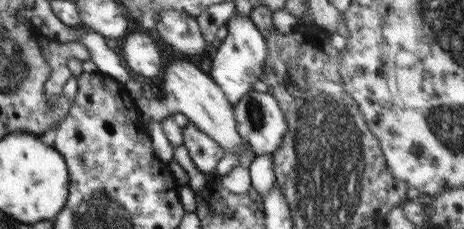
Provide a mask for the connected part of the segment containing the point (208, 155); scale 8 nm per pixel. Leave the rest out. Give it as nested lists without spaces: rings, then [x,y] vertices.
[[[190,123],[183,127],[183,145],[193,165],[210,179],[214,178],[216,166],[225,155],[222,147]]]

